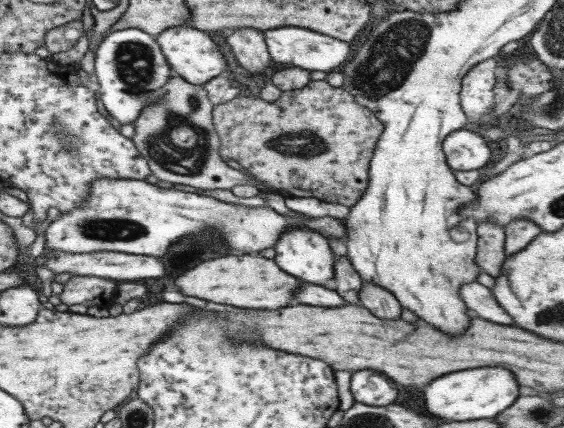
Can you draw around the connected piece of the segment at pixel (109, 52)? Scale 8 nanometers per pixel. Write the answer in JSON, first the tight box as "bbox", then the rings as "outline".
{"bbox":[94,28,177,125],"outline":[[[136,28],[110,32],[98,45],[94,60],[100,101],[108,114],[122,125],[135,125],[145,107],[160,103],[167,95],[164,87],[168,80],[177,77],[156,38]]]}

